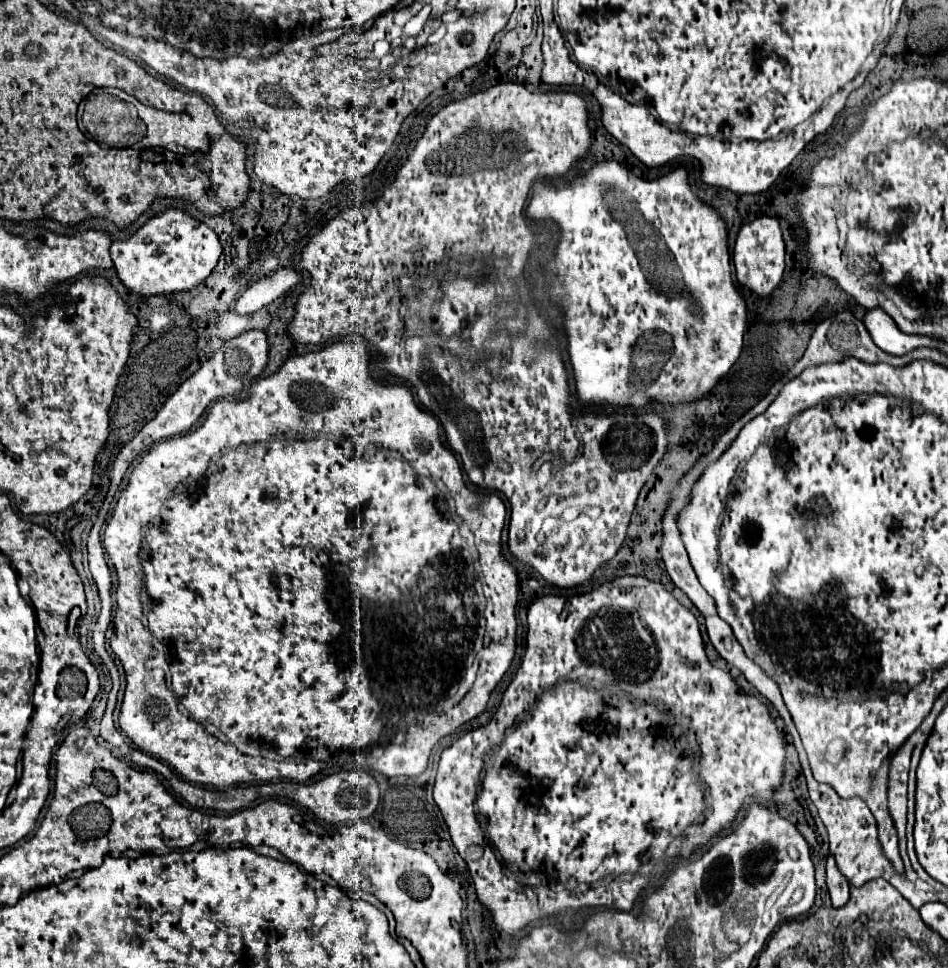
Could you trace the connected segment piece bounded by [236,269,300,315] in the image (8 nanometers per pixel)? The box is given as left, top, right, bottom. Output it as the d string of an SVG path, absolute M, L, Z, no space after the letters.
M278 269L272 275L262 277L260 281L252 283L242 297L236 303L238 315L252 315L260 311L262 307L270 305L274 299L278 299L282 293L286 293L290 287L294 287L300 281L300 275L294 269Z

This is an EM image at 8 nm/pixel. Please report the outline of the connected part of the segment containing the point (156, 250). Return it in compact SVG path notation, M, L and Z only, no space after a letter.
M168 209L146 221L130 239L116 241L110 247L118 279L130 293L166 295L190 291L204 283L220 259L218 235L204 223L192 219L180 209Z

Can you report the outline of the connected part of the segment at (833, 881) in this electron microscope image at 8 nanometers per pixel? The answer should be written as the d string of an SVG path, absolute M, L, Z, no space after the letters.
M832 855L828 857L828 863L826 863L826 883L828 883L830 897L832 897L832 907L842 907L850 897L850 885L846 877L838 871Z

